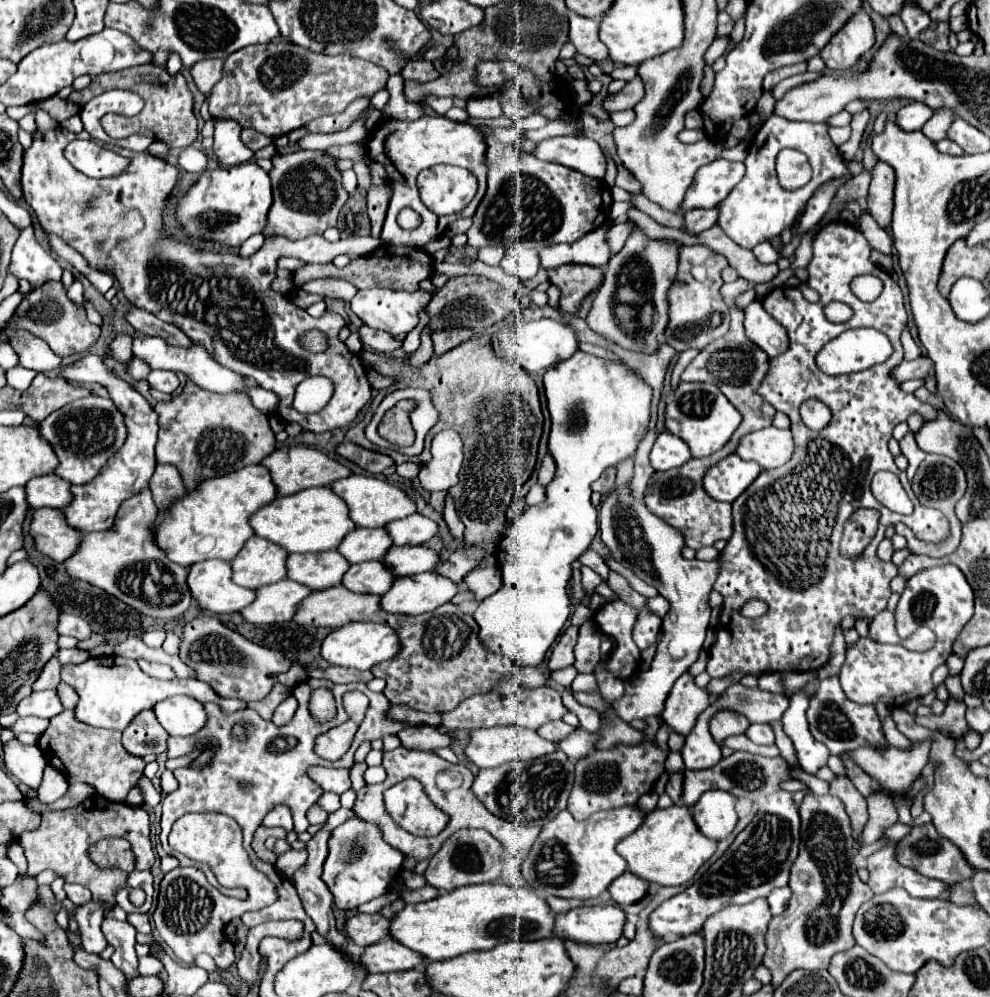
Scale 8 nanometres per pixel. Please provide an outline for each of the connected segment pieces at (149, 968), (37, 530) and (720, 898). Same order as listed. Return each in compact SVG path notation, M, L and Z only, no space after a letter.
M151 955L139 957L138 971L140 975L151 976L160 973L164 969L163 964Z
M48 507L34 511L30 535L34 539L34 549L40 555L50 557L54 563L66 561L82 541L82 533L66 525L62 511Z
M778 791L766 799L758 809L752 823L738 833L728 851L708 867L708 871L686 891L666 899L650 915L648 927L656 937L666 933L690 935L698 933L704 921L728 905L744 905L758 897L768 897L774 887L788 885L788 875L794 859L798 857L800 843L800 817L792 793Z

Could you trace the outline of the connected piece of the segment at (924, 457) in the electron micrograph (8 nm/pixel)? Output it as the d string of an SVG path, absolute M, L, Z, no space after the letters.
M908 433L902 441L900 441L900 449L902 449L902 455L910 461L910 471L914 473L912 477L912 491L914 495L918 497L918 501L926 507L932 507L932 509L940 509L948 521L950 521L950 531L952 531L952 537L944 543L944 545L938 545L938 547L932 547L932 545L926 545L928 551L912 551L916 555L928 555L928 557L944 557L944 555L950 555L952 551L956 551L956 547L960 545L960 537L962 537L962 523L960 519L956 519L956 513L954 513L954 507L956 503L962 499L964 491L966 491L966 475L962 471L962 467L944 457L944 455L928 455L928 453L922 453L914 441L914 435Z

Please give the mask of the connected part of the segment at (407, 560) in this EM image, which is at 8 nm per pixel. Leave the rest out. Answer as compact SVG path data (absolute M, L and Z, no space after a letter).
M392 547L388 555L384 555L384 565L390 567L390 571L396 577L406 577L406 575L416 575L430 571L438 565L438 553L428 549L428 547Z

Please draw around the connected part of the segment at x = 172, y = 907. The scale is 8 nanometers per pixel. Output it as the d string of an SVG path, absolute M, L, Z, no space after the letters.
M176 867L164 875L158 893L158 905L154 911L154 925L162 941L174 951L186 965L194 963L198 953L208 953L218 969L228 969L234 963L234 945L226 939L224 929L230 921L250 911L248 899L232 899L212 887L198 867Z

